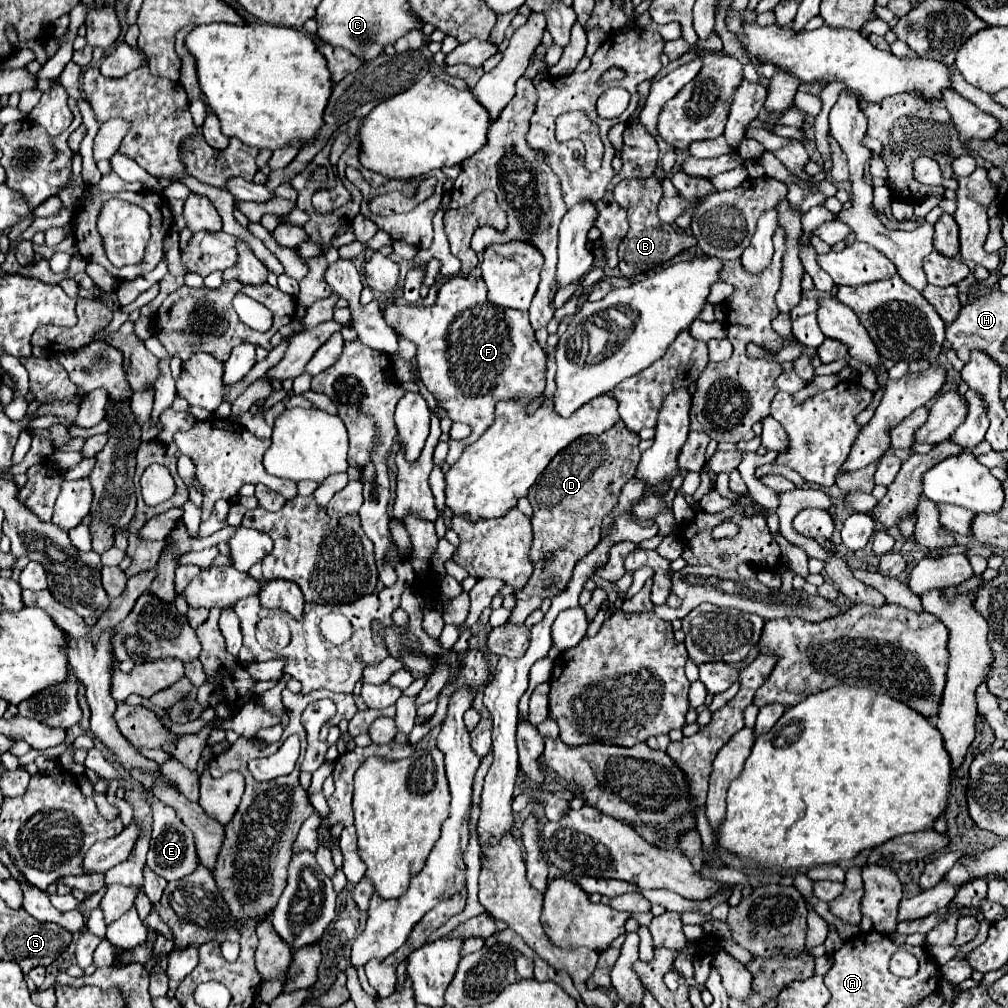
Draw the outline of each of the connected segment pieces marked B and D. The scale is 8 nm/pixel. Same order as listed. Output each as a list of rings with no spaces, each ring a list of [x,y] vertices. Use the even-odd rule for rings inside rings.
[[[657,177],[647,179],[625,179],[615,189],[615,201],[621,207],[627,207],[629,213],[629,233],[619,245],[619,271],[625,277],[633,277],[645,271],[651,271],[669,259],[673,259],[677,253],[689,249],[695,245],[695,239],[691,235],[677,235],[675,229],[667,223],[661,223],[657,217],[657,203],[663,197],[661,183]]]
[[[617,421],[601,435],[583,435],[559,451],[545,473],[537,477],[529,489],[529,503],[533,507],[533,547],[531,559],[535,571],[523,591],[517,593],[517,605],[509,621],[525,623],[527,615],[541,607],[543,599],[553,599],[565,591],[571,581],[577,559],[593,551],[599,539],[603,517],[617,505],[617,497],[625,481],[635,477],[639,465],[639,435],[629,431],[623,421]]]

